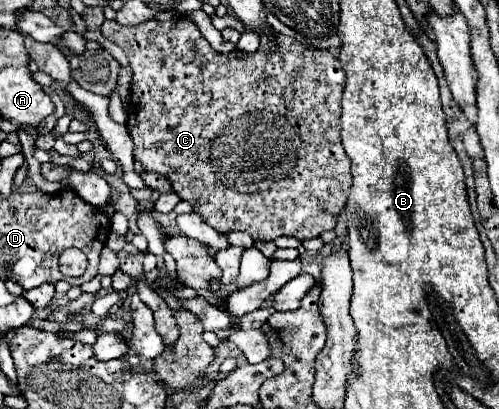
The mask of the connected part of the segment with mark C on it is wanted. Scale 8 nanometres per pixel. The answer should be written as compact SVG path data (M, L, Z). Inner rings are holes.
M176 17L168 21L146 21L134 27L124 27L118 21L106 19L100 27L102 35L122 47L126 53L130 67L134 71L132 85L130 85L130 105L128 105L128 131L134 141L134 159L142 163L144 171L160 173L170 179L170 185L174 187L174 193L192 203L194 211L202 215L202 219L214 227L216 231L230 233L230 231L246 231L254 241L274 241L280 235L294 237L298 241L314 239L324 231L334 229L336 215L344 207L350 187L352 187L352 175L350 175L350 157L342 151L340 143L340 99L344 91L344 69L340 67L340 61L330 51L318 51L318 49L306 49L298 39L278 35L276 47L270 43L268 35L260 35L260 47L254 53L244 51L230 51L230 53L216 53L210 43L202 37L196 23L186 17Z

